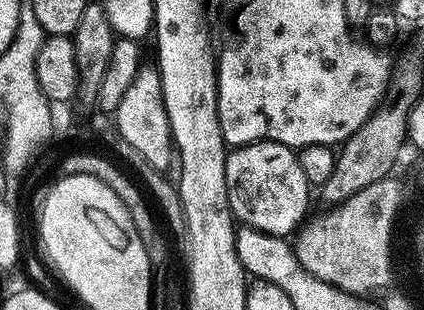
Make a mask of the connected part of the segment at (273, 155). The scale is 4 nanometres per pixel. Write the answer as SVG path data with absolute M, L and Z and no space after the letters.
M256 141L250 145L234 148L225 159L225 178L227 179L227 195L229 207L238 222L248 228L258 229L260 233L270 233L272 237L290 236L306 220L305 212L309 209L309 191L311 184L304 174L300 156L287 145L274 141Z

